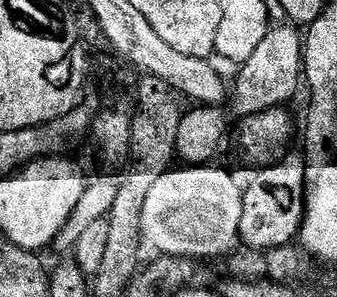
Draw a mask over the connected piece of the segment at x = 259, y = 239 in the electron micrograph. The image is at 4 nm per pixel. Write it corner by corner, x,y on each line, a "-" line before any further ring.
301,152
288,156
284,161
259,168
254,179
245,186
243,195
242,223
240,224
240,241
247,248
267,250
291,245
300,236
300,224
304,222
305,161

